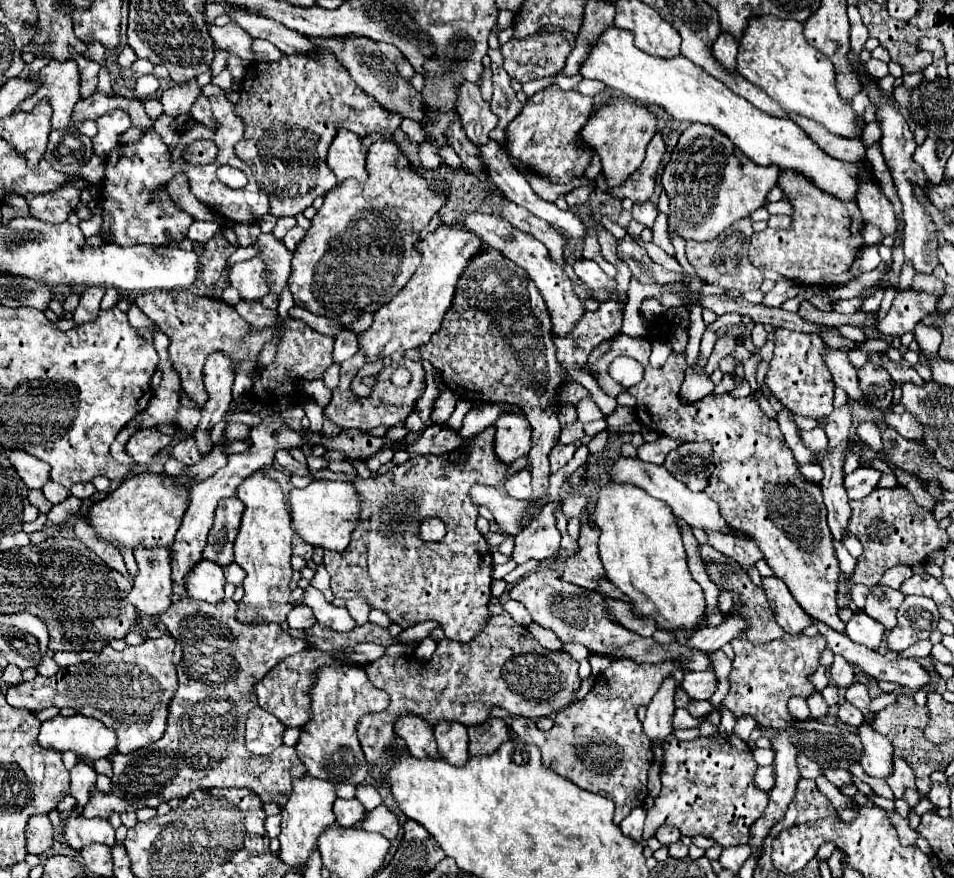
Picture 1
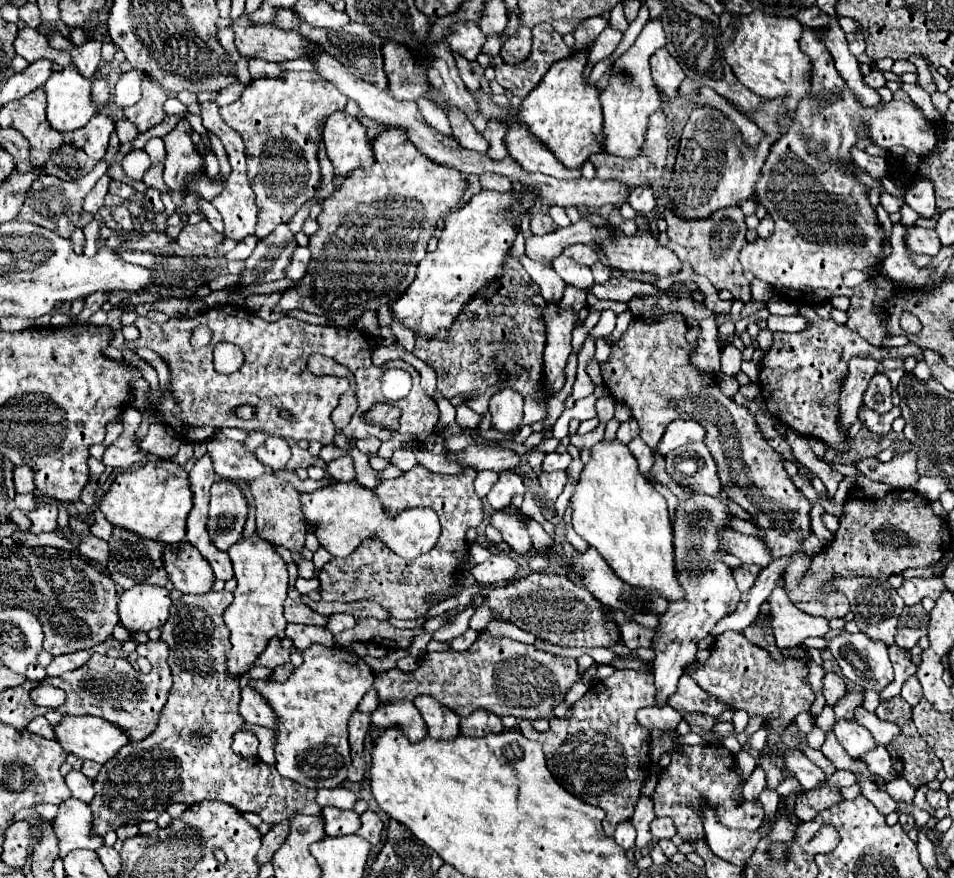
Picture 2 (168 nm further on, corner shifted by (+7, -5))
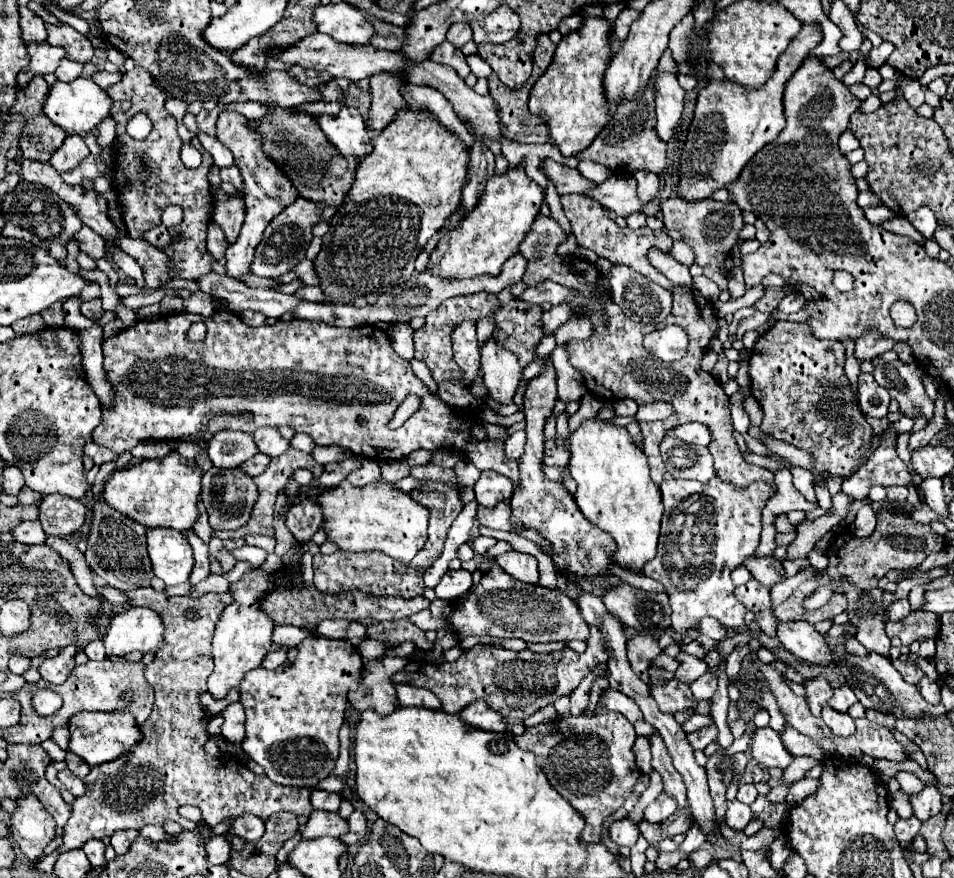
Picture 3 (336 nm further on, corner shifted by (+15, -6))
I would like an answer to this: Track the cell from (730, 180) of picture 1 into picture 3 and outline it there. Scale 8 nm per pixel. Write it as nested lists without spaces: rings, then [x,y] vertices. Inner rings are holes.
[[[802,26],[800,36],[796,36],[796,40],[792,40],[788,46],[788,52],[780,56],[776,72],[768,84],[764,84],[764,88],[740,88],[740,84],[732,84],[730,80],[716,80],[698,92],[694,118],[680,156],[680,182],[676,194],[682,200],[698,202],[710,198],[716,190],[730,186],[740,178],[748,160],[766,144],[778,138],[780,130],[786,126],[782,102],[784,84],[798,70],[802,60],[812,52],[816,40],[820,40],[820,36],[816,36],[812,28]]]

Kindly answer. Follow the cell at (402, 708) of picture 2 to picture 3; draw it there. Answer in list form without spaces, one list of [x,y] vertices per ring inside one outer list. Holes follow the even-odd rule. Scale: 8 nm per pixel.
[[[384,658],[366,662],[364,676],[360,680],[360,688],[348,694],[352,708],[358,712],[374,710],[380,716],[392,714],[400,704],[396,696],[396,688],[390,682],[390,676],[404,670],[408,664],[406,658]]]

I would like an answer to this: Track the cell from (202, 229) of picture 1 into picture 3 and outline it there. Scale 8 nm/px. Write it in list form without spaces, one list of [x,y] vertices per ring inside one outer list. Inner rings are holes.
[[[212,222],[208,224],[208,242],[206,242],[206,248],[208,248],[208,252],[216,260],[224,258],[224,248],[228,248],[228,242],[224,240],[224,234],[220,232],[218,224],[212,224]]]

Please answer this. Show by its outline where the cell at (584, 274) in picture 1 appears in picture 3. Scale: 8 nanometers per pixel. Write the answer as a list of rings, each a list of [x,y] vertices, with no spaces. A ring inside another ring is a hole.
[[[560,304],[560,306],[552,306],[548,312],[544,312],[542,316],[542,328],[544,328],[544,334],[552,334],[558,326],[562,326],[564,322],[570,320],[572,316],[572,308],[568,304]]]

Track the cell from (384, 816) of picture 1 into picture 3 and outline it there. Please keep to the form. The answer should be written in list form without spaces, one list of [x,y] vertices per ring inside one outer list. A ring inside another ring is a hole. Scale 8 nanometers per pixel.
[[[354,810],[348,818],[348,824],[350,824],[350,830],[348,834],[344,834],[340,840],[344,840],[344,844],[348,846],[354,846],[354,844],[360,844],[364,838],[366,838],[366,832],[368,832],[368,826],[366,826],[366,818],[360,810]]]

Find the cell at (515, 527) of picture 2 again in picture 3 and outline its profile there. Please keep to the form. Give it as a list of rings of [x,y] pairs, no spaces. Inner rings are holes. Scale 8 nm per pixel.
[[[510,550],[496,556],[496,562],[514,578],[528,584],[538,584],[538,564],[534,556],[518,552],[518,550]]]

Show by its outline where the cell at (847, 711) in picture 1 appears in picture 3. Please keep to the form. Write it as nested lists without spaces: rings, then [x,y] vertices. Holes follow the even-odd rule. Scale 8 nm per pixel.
[[[842,686],[842,688],[836,688],[834,690],[834,696],[828,700],[828,706],[838,710],[838,712],[848,712],[848,708],[856,702],[856,696],[854,692],[848,688],[848,686]]]

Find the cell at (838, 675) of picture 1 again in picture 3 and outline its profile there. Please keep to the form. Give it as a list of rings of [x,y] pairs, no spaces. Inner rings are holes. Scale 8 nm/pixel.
[[[816,676],[816,678],[806,680],[804,688],[806,688],[806,700],[808,700],[808,706],[810,706],[810,712],[818,718],[834,690],[824,676]]]

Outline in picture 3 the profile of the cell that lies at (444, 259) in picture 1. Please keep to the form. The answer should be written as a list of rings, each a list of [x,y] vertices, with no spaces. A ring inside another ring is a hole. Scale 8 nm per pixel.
[[[524,168],[508,170],[504,176],[492,176],[478,204],[460,220],[456,228],[440,238],[430,254],[426,272],[446,280],[468,280],[480,274],[498,276],[502,264],[518,252],[518,246],[540,212],[542,202],[542,188],[524,174]]]

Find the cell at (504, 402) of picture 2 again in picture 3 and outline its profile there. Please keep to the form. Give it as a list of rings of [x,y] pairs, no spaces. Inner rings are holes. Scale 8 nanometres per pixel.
[[[490,338],[482,348],[482,368],[484,368],[484,384],[488,390],[488,398],[498,404],[512,404],[516,390],[520,386],[522,368],[512,352],[496,348]]]

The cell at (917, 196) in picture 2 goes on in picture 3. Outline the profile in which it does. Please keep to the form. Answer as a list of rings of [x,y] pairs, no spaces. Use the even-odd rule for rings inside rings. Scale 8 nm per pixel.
[[[926,206],[910,212],[906,218],[908,218],[910,224],[912,224],[918,232],[922,232],[922,236],[926,236],[926,238],[932,238],[934,230],[936,230],[936,226],[938,226],[936,216],[934,216],[934,214],[930,212],[930,208],[926,208]]]

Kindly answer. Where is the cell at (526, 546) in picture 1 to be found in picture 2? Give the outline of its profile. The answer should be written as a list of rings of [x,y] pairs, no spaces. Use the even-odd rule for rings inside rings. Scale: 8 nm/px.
[[[496,553],[496,557],[492,555],[486,563],[476,565],[470,573],[478,583],[506,583],[518,573],[518,563],[514,557],[506,557],[506,553]]]

